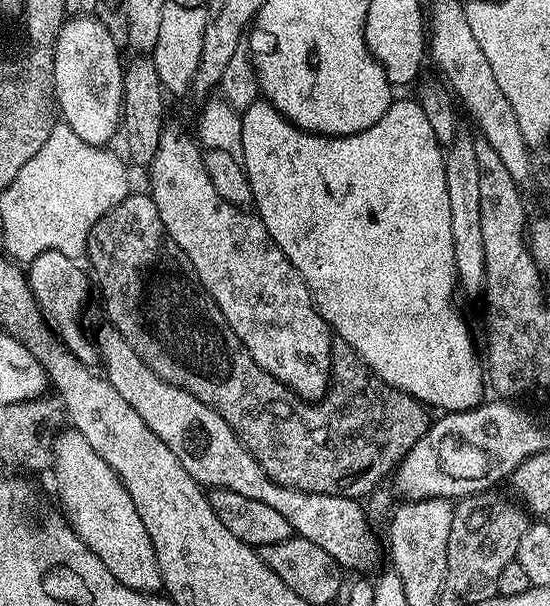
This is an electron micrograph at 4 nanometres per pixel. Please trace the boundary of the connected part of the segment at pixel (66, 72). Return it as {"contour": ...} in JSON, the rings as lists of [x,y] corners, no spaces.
{"contour":[[[70,17],[63,22],[54,42],[54,98],[61,122],[67,123],[80,141],[106,147],[109,139],[119,134],[123,70],[118,43],[98,17]]]}

